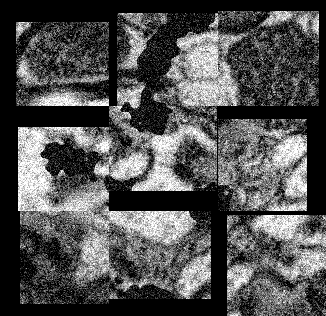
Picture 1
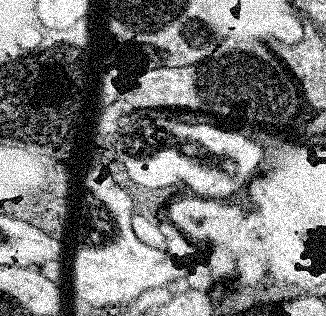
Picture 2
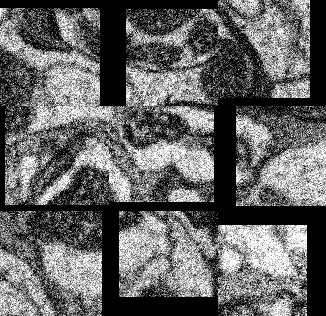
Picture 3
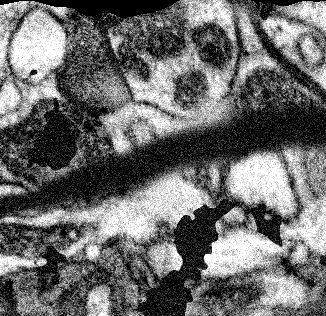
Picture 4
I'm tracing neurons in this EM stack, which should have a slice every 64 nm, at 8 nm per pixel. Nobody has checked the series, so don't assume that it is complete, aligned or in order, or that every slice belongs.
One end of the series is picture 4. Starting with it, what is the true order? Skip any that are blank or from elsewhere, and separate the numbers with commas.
4, 1, 2, 3

